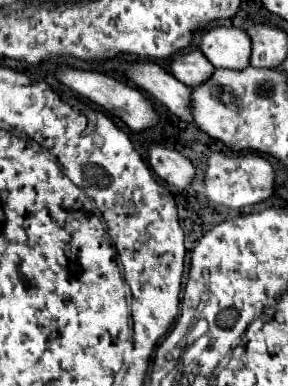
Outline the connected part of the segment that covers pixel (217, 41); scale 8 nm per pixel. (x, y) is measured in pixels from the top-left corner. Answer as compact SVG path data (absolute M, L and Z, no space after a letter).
M212 27L202 35L202 53L216 69L246 69L250 65L250 37L238 27Z

